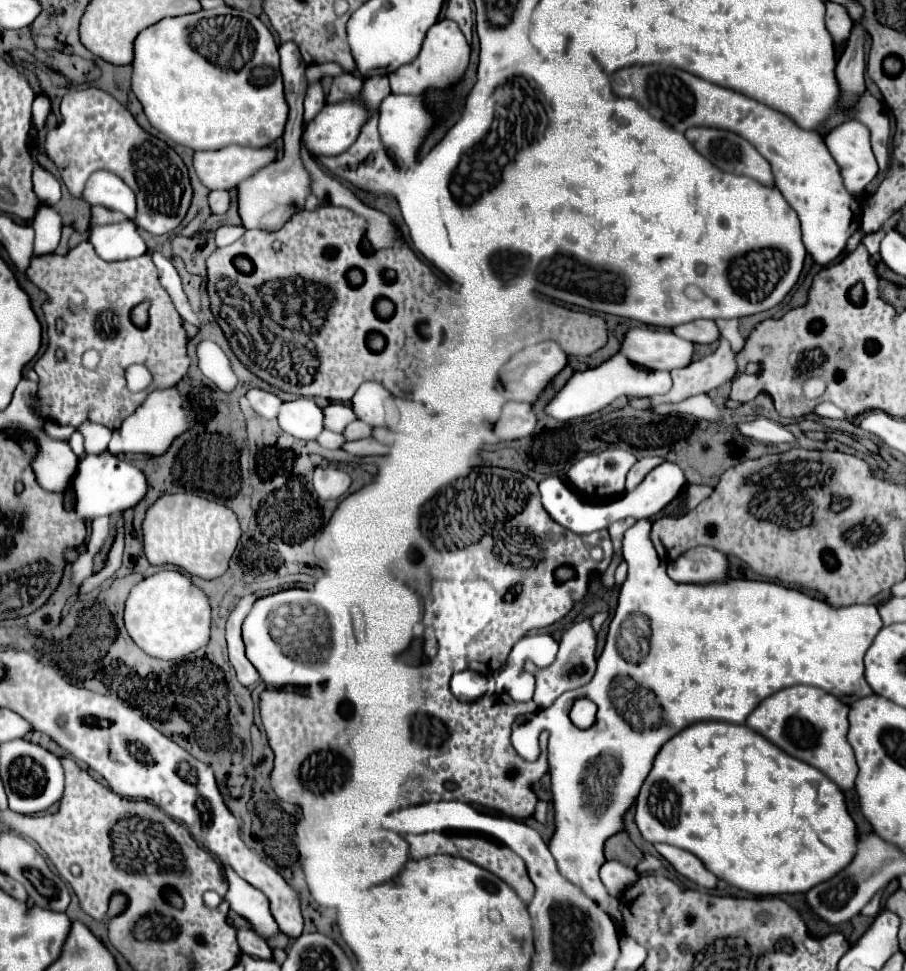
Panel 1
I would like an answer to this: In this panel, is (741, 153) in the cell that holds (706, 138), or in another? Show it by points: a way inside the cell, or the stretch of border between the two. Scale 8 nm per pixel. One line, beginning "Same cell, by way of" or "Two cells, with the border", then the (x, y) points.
Same cell, by way of (712, 149)

